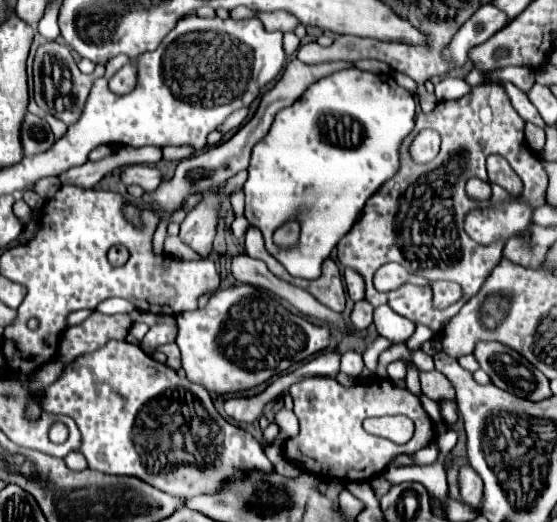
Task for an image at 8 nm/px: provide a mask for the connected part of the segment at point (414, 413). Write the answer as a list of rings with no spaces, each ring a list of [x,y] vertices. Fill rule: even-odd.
[[[307,378],[297,382],[291,388],[295,400],[295,412],[299,418],[299,434],[289,438],[283,446],[285,456],[295,466],[309,464],[309,460],[323,460],[323,470],[335,470],[337,474],[349,470],[349,478],[371,480],[381,474],[399,454],[413,454],[427,446],[435,434],[435,422],[427,416],[421,406],[421,400],[411,394],[407,388],[395,386],[387,378],[371,378],[367,384],[343,386],[335,378]],[[387,414],[407,414],[415,424],[415,434],[407,444],[395,444],[387,438],[379,438],[367,434],[363,430],[363,420],[371,416],[387,416]],[[357,470],[357,476],[351,476]]]

